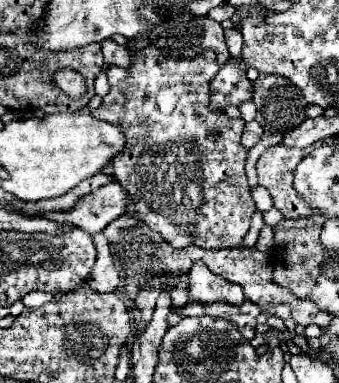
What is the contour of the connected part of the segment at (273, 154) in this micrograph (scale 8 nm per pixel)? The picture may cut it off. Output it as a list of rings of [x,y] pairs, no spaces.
[[[278,144],[268,148],[258,160],[258,184],[270,192],[274,208],[280,210],[284,218],[302,218],[310,212],[310,208],[292,188],[294,168],[309,153],[308,148],[296,150]]]

